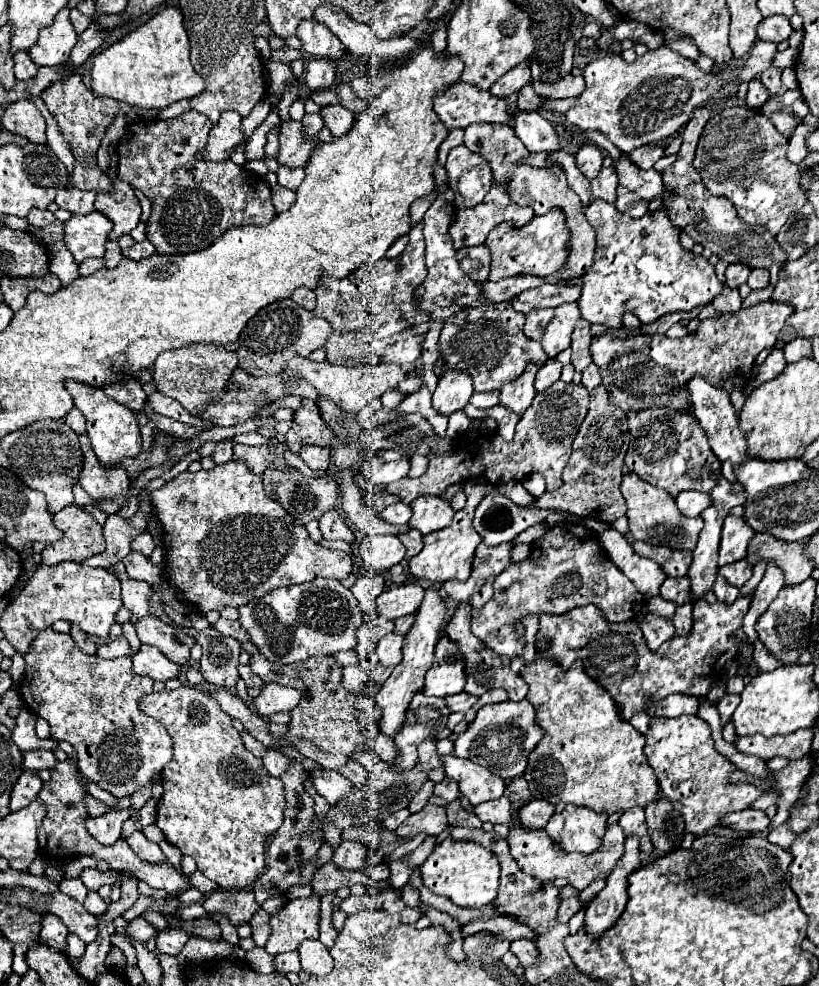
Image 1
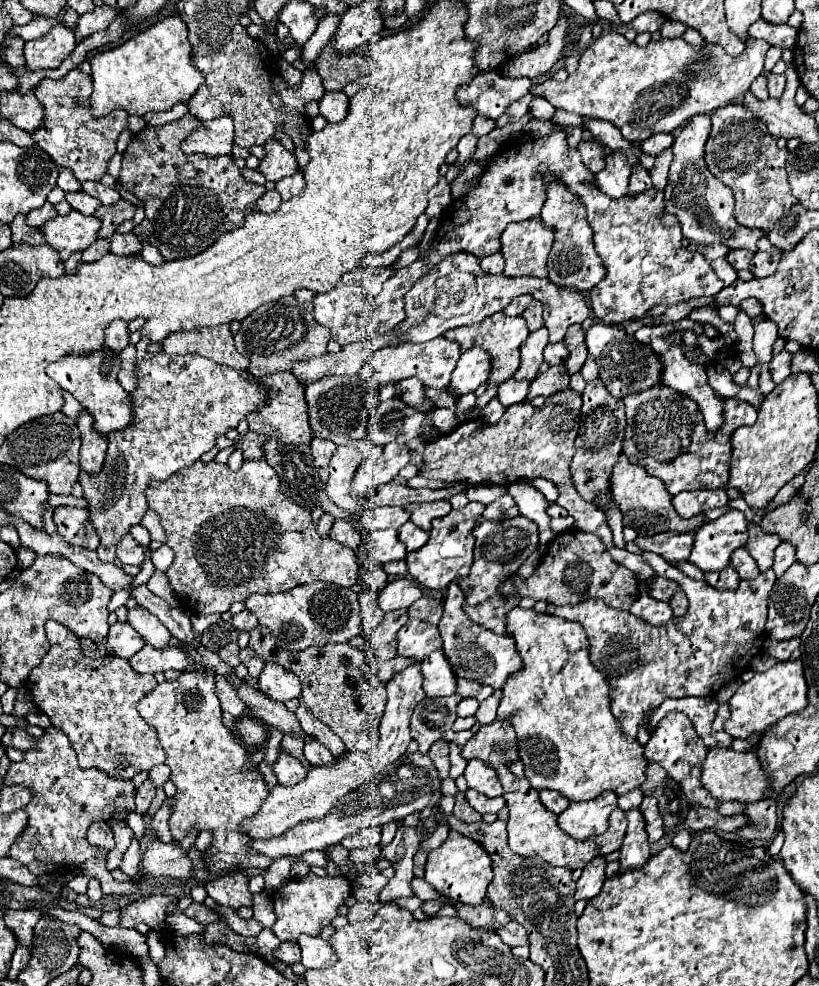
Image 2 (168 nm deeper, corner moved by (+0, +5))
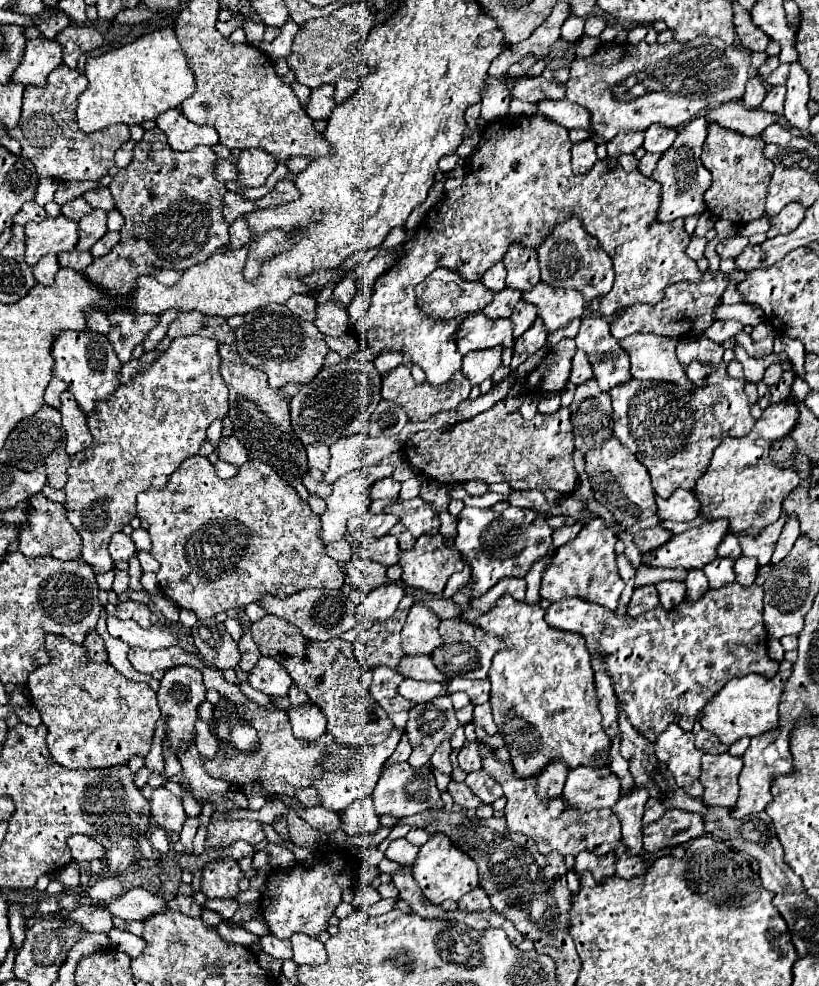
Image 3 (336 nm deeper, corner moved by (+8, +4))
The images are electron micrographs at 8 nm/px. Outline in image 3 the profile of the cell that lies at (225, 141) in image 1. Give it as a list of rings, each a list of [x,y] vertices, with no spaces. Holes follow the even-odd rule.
[[[177,108],[167,110],[155,122],[165,132],[169,146],[177,152],[187,152],[201,144],[215,146],[219,142],[217,130],[213,126],[197,126],[189,122]]]

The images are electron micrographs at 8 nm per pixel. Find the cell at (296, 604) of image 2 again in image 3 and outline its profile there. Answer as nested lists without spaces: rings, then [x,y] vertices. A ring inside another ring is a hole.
[[[307,588],[307,590],[301,590],[301,592],[287,596],[283,600],[275,598],[275,596],[265,596],[259,600],[259,604],[269,614],[275,614],[279,618],[293,622],[303,632],[303,636],[309,640],[331,640],[331,638],[337,638],[341,632],[345,632],[357,624],[355,604],[341,590]]]

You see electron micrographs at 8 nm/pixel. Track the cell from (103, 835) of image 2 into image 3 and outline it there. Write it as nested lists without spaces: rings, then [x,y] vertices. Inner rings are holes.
[[[73,834],[67,838],[67,846],[71,850],[71,856],[75,860],[95,860],[95,858],[103,858],[105,850],[101,844],[97,844],[93,838],[85,836],[85,834]]]

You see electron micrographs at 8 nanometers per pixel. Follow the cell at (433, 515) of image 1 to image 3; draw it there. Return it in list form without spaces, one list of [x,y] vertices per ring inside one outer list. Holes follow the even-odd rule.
[[[421,496],[389,504],[385,512],[399,516],[401,524],[405,524],[415,538],[421,534],[431,536],[433,532],[439,532],[439,510],[435,510],[435,506],[425,502]]]

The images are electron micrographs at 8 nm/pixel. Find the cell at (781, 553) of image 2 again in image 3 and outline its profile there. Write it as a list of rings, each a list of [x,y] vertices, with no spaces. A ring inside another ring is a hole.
[[[789,518],[787,524],[785,524],[785,528],[783,528],[783,532],[781,532],[781,536],[779,536],[779,542],[777,542],[777,548],[773,552],[771,564],[781,562],[781,558],[785,558],[785,554],[789,554],[789,550],[795,544],[795,540],[799,538],[799,534],[801,534],[801,530],[799,530],[797,518]]]

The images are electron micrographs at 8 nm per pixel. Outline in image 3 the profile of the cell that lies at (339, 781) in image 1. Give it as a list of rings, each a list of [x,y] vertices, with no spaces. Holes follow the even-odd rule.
[[[305,704],[299,708],[289,708],[289,718],[291,718],[291,726],[293,726],[293,734],[295,738],[301,740],[317,740],[319,736],[325,734],[325,714],[321,714],[321,710],[317,710],[317,706],[313,704]]]

